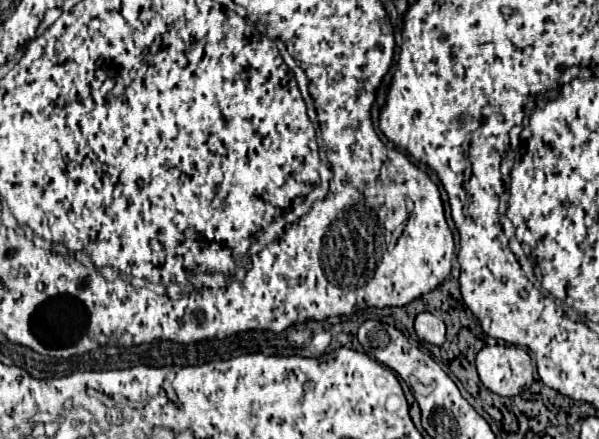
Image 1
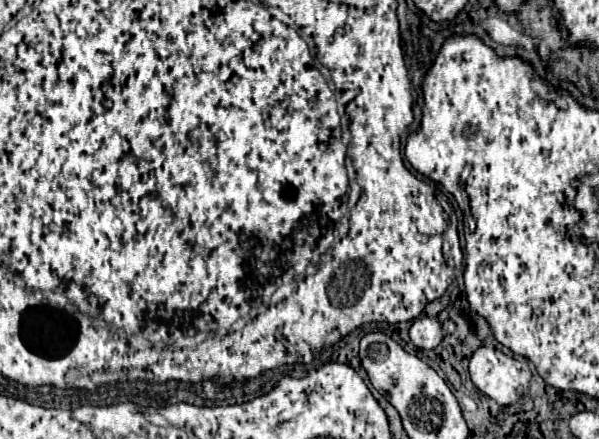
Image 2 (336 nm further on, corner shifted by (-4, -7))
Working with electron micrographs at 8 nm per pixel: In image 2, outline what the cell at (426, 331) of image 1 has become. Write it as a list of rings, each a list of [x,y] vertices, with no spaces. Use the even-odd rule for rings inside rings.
[[[418,317],[410,327],[410,339],[418,349],[434,349],[442,341],[442,329],[438,319],[432,317]]]

